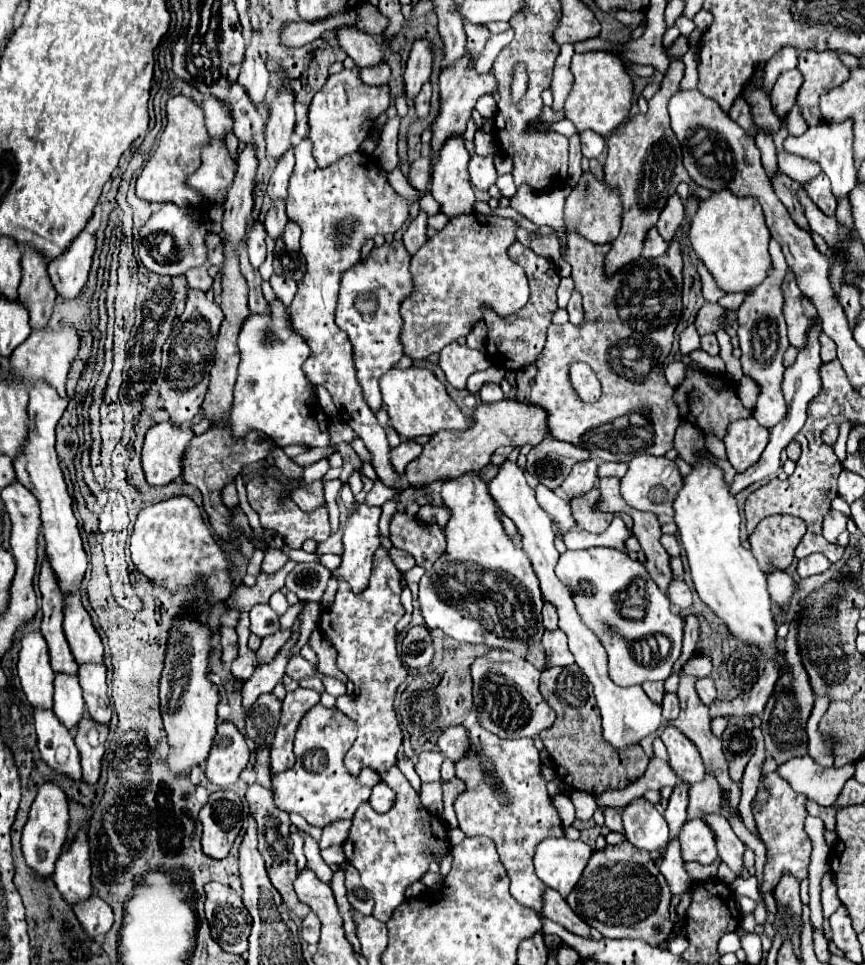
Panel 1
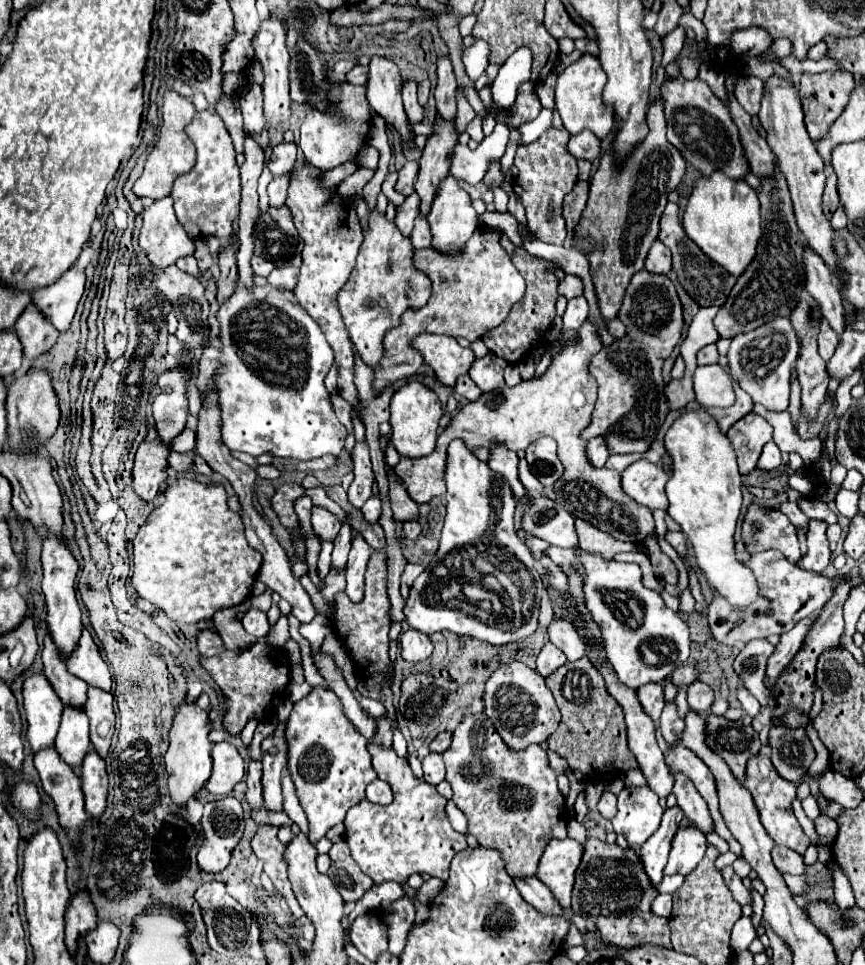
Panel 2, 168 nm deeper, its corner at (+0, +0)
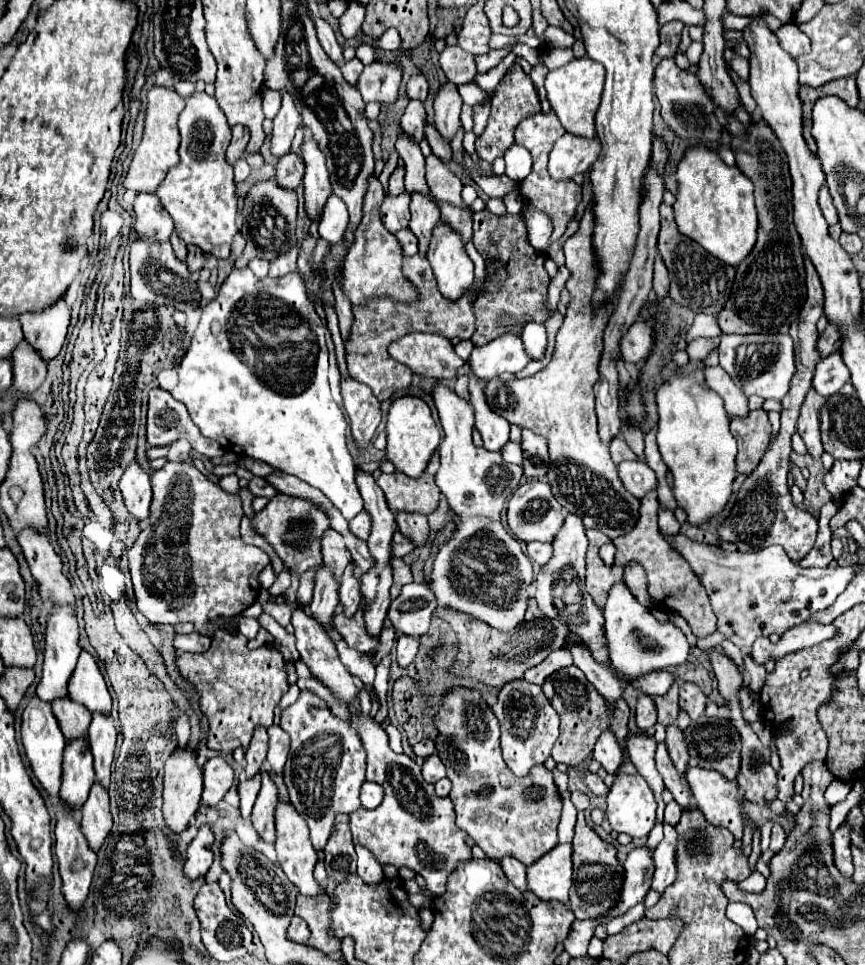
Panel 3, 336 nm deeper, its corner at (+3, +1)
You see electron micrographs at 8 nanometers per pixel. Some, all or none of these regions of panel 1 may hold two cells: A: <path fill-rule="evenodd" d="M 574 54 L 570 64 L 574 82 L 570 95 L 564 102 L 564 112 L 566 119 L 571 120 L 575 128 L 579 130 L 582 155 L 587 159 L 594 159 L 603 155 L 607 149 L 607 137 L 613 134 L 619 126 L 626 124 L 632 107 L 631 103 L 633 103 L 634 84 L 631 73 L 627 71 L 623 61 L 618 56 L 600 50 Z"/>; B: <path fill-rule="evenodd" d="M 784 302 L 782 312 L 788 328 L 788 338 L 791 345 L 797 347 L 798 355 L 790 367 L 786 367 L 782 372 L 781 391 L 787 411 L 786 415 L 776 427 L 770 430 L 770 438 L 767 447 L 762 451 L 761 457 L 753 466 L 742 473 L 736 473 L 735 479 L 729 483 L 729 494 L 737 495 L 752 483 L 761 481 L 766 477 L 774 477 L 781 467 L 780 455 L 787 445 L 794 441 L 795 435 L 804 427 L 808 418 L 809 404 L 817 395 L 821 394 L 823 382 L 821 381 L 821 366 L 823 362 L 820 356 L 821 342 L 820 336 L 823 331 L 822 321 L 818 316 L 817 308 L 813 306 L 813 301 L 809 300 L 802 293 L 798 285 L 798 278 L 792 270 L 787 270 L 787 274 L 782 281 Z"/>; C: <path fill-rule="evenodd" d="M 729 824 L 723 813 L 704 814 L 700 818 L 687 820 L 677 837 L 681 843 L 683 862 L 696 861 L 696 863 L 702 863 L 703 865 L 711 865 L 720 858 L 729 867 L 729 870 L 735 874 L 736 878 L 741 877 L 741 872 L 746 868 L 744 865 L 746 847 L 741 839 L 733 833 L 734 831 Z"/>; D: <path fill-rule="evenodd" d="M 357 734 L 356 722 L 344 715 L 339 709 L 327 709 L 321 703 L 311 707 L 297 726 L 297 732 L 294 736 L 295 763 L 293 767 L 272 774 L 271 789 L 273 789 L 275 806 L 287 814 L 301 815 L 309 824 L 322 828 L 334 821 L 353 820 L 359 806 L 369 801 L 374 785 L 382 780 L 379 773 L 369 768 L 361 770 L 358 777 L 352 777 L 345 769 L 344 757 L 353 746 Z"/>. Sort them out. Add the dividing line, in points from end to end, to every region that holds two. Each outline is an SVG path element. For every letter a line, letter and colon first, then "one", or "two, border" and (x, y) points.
A: two, border (580, 134), (583, 130), (590, 129), (606, 138)
B: two, border (816, 314), (805, 330), (805, 342), (798, 350)
C: two, border (700, 817), (711, 827), (719, 857)
D: one

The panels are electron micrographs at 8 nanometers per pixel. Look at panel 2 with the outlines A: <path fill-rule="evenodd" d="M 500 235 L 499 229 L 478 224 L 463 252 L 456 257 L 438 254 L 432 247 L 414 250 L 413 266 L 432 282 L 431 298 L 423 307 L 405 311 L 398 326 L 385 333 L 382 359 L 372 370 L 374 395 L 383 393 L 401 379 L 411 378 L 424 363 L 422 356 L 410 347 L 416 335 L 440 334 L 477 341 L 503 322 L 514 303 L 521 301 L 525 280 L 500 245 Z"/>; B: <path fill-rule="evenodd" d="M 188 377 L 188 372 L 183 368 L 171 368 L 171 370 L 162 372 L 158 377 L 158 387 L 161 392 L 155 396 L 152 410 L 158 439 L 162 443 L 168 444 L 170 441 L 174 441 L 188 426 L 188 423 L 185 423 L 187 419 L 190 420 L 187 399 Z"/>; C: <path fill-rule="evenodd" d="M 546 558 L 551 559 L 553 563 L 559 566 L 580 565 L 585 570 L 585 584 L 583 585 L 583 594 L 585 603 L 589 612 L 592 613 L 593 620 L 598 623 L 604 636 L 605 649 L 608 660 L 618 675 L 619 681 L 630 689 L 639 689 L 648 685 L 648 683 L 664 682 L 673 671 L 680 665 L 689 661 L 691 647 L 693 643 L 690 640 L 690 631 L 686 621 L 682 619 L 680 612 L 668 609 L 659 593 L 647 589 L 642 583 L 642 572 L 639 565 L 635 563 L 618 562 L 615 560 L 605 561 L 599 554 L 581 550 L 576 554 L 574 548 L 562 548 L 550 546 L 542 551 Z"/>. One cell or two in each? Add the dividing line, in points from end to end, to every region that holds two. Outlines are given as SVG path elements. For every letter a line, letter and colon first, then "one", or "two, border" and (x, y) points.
A: one
B: one
C: one

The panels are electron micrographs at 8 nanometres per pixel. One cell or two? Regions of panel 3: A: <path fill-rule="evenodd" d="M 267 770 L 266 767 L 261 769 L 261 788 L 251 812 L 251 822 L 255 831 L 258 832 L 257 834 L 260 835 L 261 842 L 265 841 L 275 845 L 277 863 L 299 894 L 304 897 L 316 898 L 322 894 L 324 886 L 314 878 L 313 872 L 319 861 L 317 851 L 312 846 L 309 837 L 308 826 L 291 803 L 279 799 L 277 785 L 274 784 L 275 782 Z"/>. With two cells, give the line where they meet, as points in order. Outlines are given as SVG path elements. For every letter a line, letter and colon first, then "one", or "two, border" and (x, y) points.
A: two, border (279, 799), (274, 807), (274, 843)

